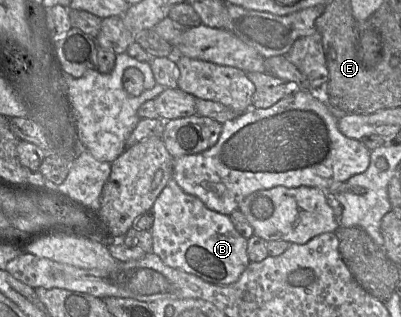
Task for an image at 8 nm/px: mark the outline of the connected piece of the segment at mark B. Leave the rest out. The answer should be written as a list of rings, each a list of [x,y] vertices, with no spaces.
[[[173,178],[155,200],[152,212],[152,252],[165,265],[226,286],[236,282],[250,263],[248,240],[236,230],[230,216],[209,209],[199,198],[184,192]]]

